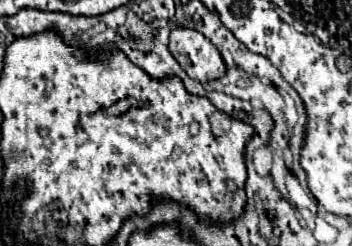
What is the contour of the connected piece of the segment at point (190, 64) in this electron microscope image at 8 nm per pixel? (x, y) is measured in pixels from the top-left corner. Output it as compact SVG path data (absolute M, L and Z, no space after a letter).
M174 27L168 47L190 79L212 81L226 73L220 51L196 29Z

